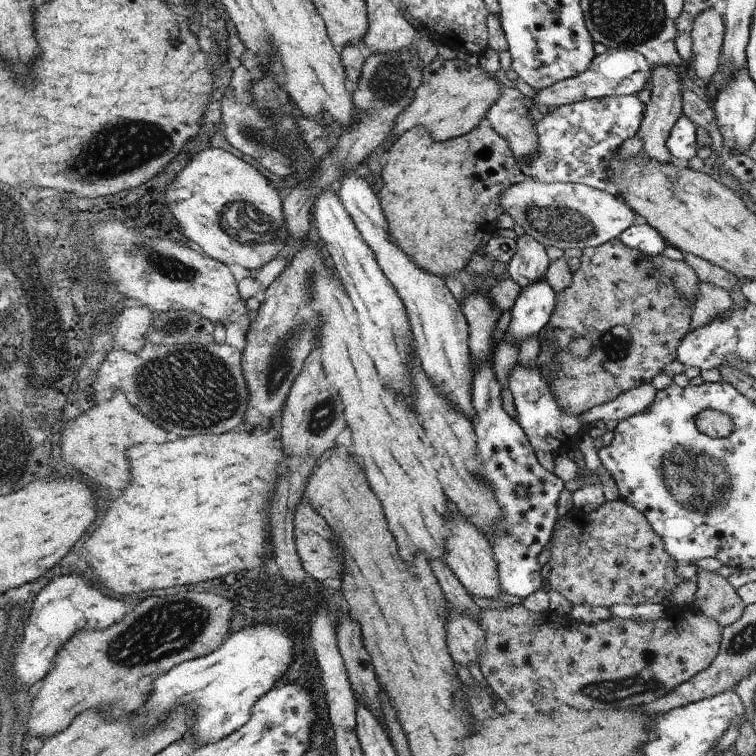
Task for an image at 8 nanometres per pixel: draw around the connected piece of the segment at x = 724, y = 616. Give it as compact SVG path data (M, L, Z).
M697 570L694 609L727 627L742 616L745 602L738 596L727 578L716 571Z

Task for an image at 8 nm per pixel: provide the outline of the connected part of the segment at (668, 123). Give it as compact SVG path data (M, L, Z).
M656 65L652 66L652 69L651 97L645 106L637 135L643 140L643 150L651 159L668 163L672 155L667 147L667 140L674 123L683 114L683 81L680 73L676 72L670 65Z

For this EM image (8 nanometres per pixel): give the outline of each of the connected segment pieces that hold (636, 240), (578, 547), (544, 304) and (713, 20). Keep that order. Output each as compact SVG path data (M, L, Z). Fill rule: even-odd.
M648 223L628 227L619 239L631 249L639 250L646 256L662 255L668 245L663 236Z
M624 500L602 503L595 511L588 512L584 521L576 522L570 515L557 518L557 531L549 540L551 557L547 584L569 600L572 605L590 605L611 608L614 605L639 605L642 603L667 603L665 600L676 586L687 581L676 575L678 562L664 548L663 540L639 510Z
M545 279L531 282L521 288L516 297L510 324L507 329L514 337L514 344L519 344L528 337L537 334L548 324L554 312L557 292Z
M714 7L703 10L694 19L691 32L693 60L688 63L688 66L689 68L691 65L694 66L691 75L700 84L708 86L713 74L718 70L724 32L722 17Z

